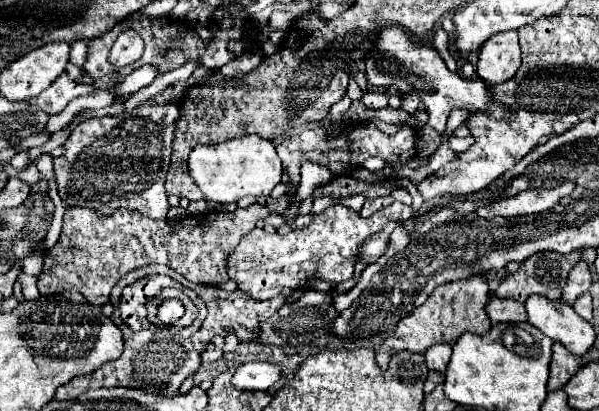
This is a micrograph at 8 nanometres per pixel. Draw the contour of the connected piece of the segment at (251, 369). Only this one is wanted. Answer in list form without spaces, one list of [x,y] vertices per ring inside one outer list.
[[[249,362],[237,366],[233,374],[233,388],[241,392],[253,392],[253,390],[267,390],[271,384],[275,384],[281,376],[281,370],[267,362]]]

